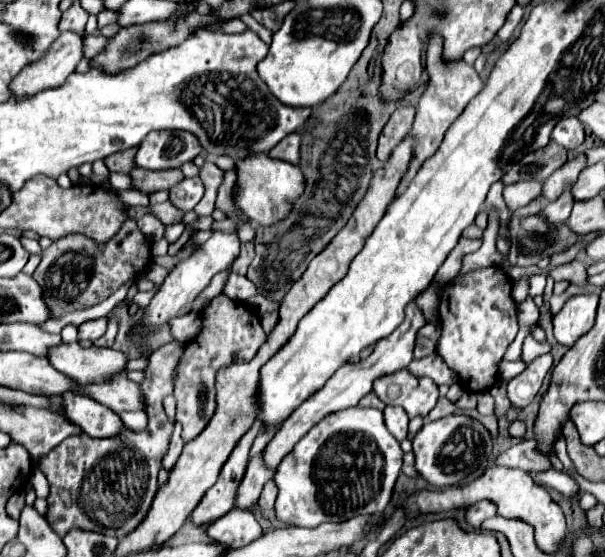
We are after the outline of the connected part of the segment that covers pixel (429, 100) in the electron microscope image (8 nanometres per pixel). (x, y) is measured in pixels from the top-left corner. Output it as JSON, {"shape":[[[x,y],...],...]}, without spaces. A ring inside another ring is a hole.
{"shape":[[[432,36],[430,44],[428,44],[428,72],[430,72],[430,82],[426,86],[426,92],[420,98],[418,104],[418,112],[416,112],[416,120],[414,120],[414,128],[412,128],[412,160],[408,164],[408,170],[404,174],[404,178],[398,184],[395,198],[404,192],[404,188],[408,188],[408,184],[412,182],[412,178],[416,176],[418,168],[422,166],[422,162],[426,158],[430,158],[438,146],[442,144],[442,138],[446,134],[446,130],[452,126],[452,118],[458,118],[462,114],[462,108],[468,106],[468,102],[480,94],[480,90],[484,88],[484,82],[480,80],[480,76],[476,74],[476,70],[472,66],[468,66],[464,60],[456,60],[456,62],[446,62],[442,58],[442,38]]]}

